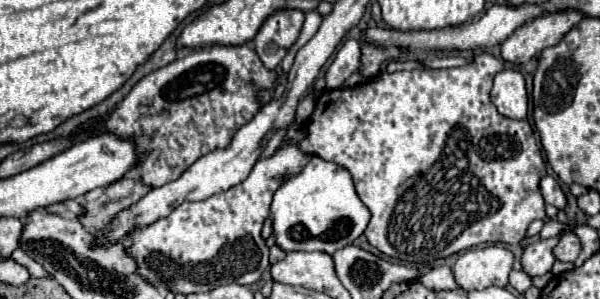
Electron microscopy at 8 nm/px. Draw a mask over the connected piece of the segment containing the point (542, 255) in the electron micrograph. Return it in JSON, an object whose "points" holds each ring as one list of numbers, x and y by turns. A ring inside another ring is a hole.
{"points":[[557,234,555,238,549,238,549,240,537,240,525,248,521,264,529,276,543,276,545,272,551,270,551,266,555,262,555,254,551,252,551,248,555,248,555,244,559,244,559,236,561,234]]}

